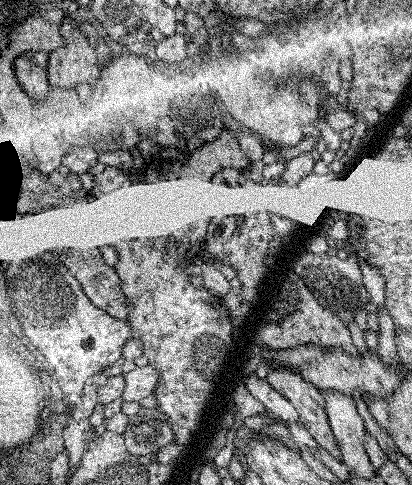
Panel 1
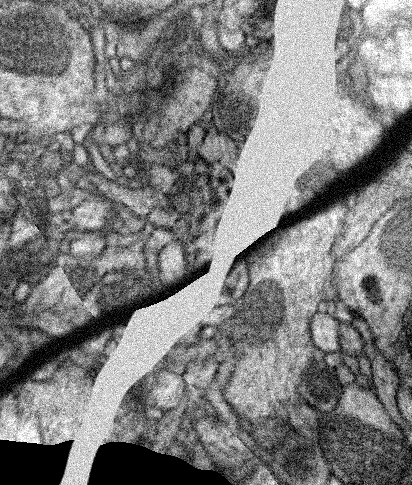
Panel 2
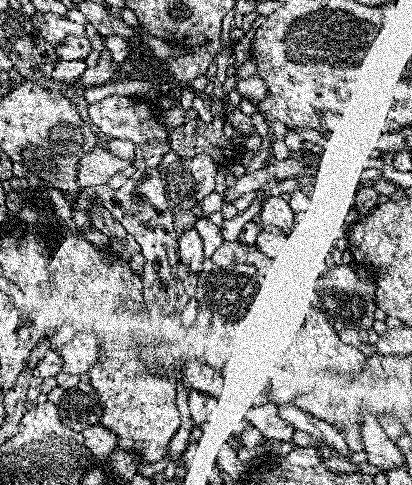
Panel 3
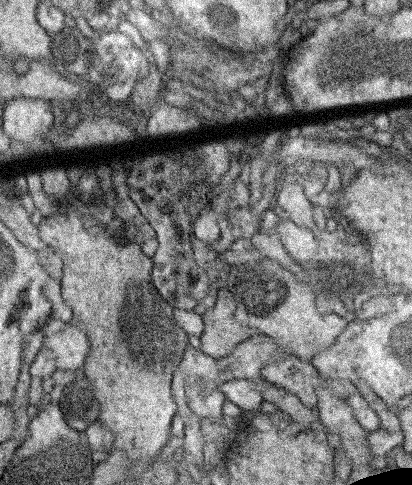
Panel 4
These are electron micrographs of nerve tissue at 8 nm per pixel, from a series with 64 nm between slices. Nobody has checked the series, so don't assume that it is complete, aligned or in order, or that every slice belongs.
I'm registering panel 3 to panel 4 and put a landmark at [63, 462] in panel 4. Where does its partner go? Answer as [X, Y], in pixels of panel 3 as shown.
[54, 459]

